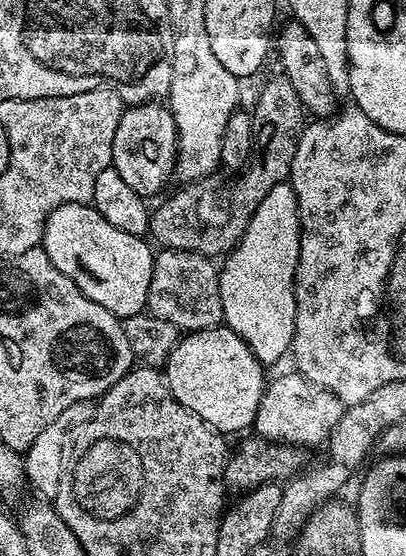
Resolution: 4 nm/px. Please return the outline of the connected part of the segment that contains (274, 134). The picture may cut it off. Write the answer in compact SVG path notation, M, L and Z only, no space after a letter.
M281 78L270 79L266 88L258 95L258 115L253 116L254 120L254 151L245 168L233 176L231 183L226 183L227 176L222 173L206 175L203 179L197 179L189 185L184 185L175 195L164 200L157 208L153 208L150 216L149 234L154 235L153 242L159 248L167 251L191 251L197 255L207 257L225 257L237 247L242 240L242 234L246 232L248 221L252 213L268 197L268 193L274 186L287 182L292 169L292 157L296 157L296 145L300 145L300 137L304 133L308 122L306 106L300 101L300 93L292 89L292 85Z

